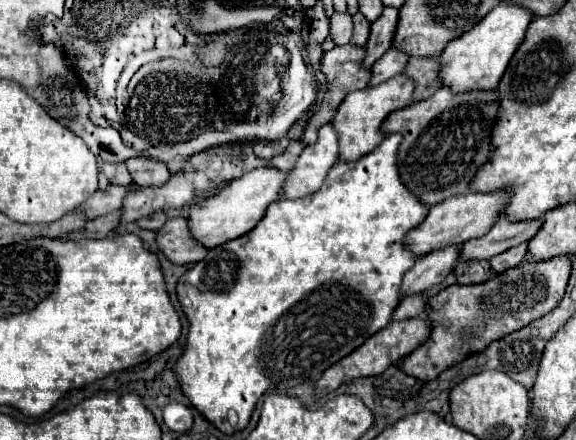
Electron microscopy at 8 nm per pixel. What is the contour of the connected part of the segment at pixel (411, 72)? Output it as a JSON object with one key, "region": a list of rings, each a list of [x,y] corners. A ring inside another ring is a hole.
{"region":[[[410,57],[404,73],[416,83],[416,93],[414,101],[428,99],[434,95],[436,89],[440,89],[440,77],[438,77],[438,63],[436,57],[426,59],[426,57]]]}

